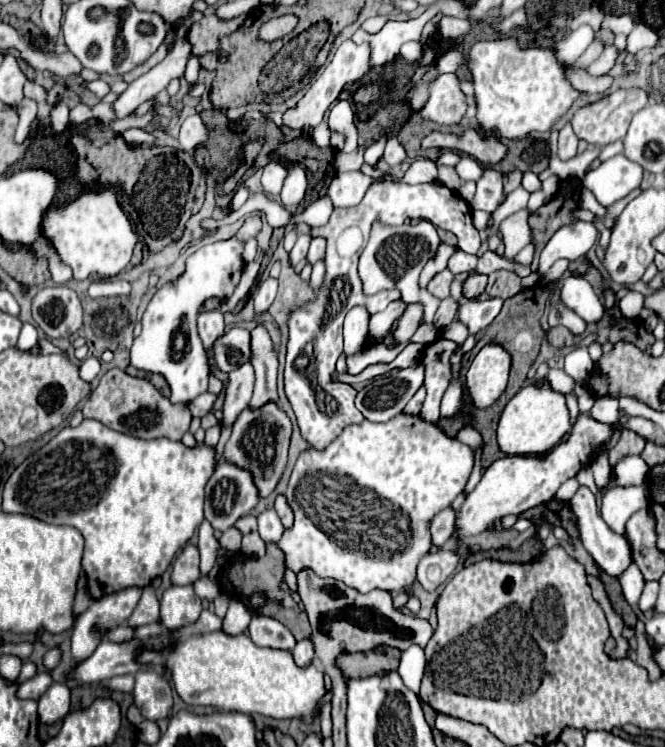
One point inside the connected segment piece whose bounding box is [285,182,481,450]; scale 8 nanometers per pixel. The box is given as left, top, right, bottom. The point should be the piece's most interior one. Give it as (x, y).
(323, 406)

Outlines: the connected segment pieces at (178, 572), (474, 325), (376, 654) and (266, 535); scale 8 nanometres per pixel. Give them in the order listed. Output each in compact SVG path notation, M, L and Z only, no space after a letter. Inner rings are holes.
M187 544L183 552L175 558L173 570L171 570L171 582L173 584L193 584L201 578L199 572L199 550L193 544Z
M501 298L469 300L461 304L459 318L467 328L471 328L471 332L479 332L479 330L485 330L493 322L497 312L501 310L501 304L503 304Z
M379 648L357 656L339 656L337 664L345 672L345 678L367 678L381 676L397 670L399 652L395 648Z
M265 510L257 516L257 522L259 522L259 536L265 540L265 542L279 542L285 528L277 516L275 510Z

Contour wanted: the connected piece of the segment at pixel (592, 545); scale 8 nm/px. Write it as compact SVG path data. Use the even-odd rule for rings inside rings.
M579 486L579 490L575 492L575 496L569 500L571 504L571 510L575 512L577 516L577 528L579 528L579 534L581 534L581 542L585 546L585 550L593 556L595 564L605 570L607 574L611 576L619 576L629 564L631 564L631 548L629 548L629 542L615 534L605 522L603 518L599 516L599 508L597 508L597 500L593 496L593 492L587 488L587 486Z

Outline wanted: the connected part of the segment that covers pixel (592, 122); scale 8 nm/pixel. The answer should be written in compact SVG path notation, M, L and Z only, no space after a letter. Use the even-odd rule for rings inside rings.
M619 88L619 90L613 90L609 92L607 96L603 96L601 100L597 102L591 102L579 110L575 110L573 118L571 118L571 124L573 124L573 130L575 134L581 138L581 140L587 140L589 144L611 144L615 140L623 140L627 128L629 128L629 120L633 118L635 112L639 112L643 106L647 104L647 94L645 90L641 88Z

